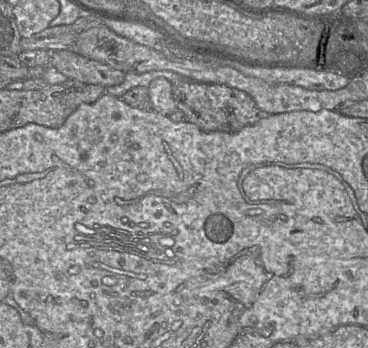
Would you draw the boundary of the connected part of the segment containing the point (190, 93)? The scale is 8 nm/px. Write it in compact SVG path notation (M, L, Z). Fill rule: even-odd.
M181 79L172 83L172 96L177 108L185 114L187 121L204 132L236 133L245 126L254 124L264 115L248 94L224 84Z

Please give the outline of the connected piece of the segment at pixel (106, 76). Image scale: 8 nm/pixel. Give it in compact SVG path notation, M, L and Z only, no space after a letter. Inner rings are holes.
M71 49L53 51L48 67L53 67L68 79L85 84L101 85L105 88L121 84L125 77L125 72L90 60Z

